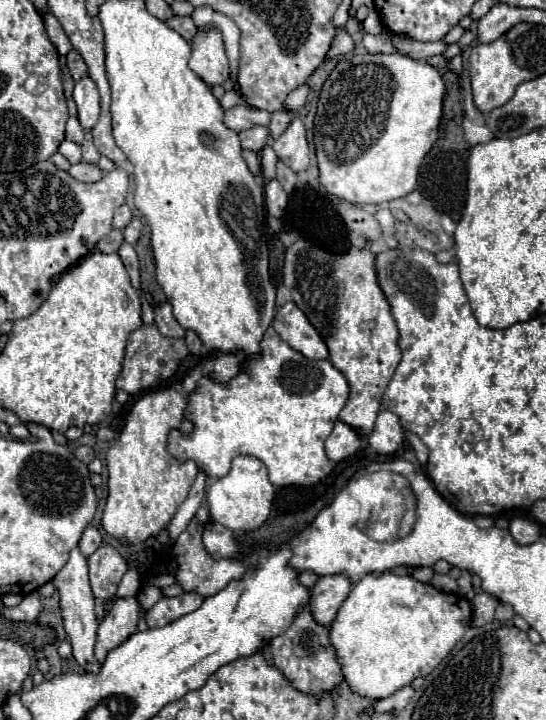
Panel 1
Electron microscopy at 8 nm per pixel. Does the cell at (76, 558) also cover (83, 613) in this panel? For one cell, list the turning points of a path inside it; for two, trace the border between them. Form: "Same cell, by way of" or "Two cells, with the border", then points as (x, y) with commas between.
Same cell, by way of (77, 600)

